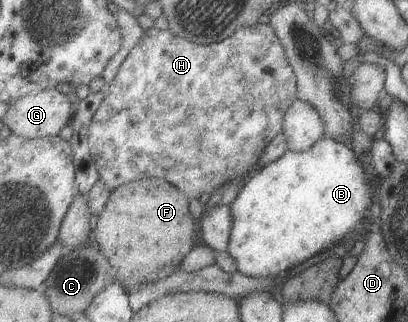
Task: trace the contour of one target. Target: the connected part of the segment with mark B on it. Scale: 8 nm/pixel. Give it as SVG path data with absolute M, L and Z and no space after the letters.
M327 135L321 141L318 141L317 145L313 145L309 151L294 152L289 150L289 153L285 157L281 157L279 161L268 163L265 167L262 167L257 173L254 173L250 178L245 181L244 187L239 192L236 200L230 205L232 213L234 214L234 231L231 232L231 243L228 253L234 258L237 264L237 269L245 275L251 277L267 279L267 277L281 277L283 273L291 271L295 266L311 259L314 255L317 255L327 249L339 245L341 241L347 239L355 231L359 229L359 225L363 225L363 221L369 219L371 200L371 179L363 167L361 161L357 159L355 151L348 145L343 145L340 141L333 139Z

